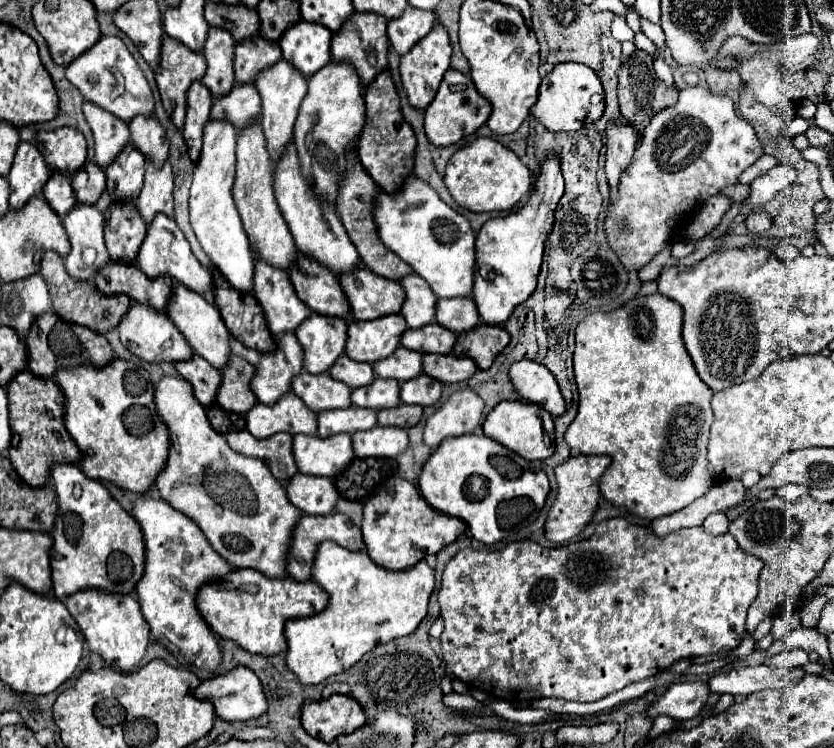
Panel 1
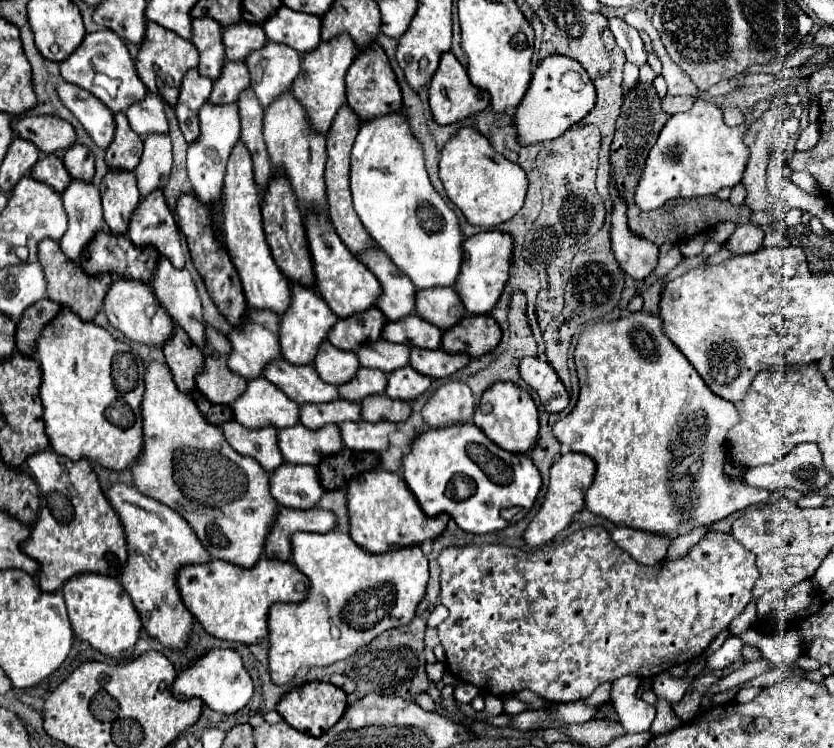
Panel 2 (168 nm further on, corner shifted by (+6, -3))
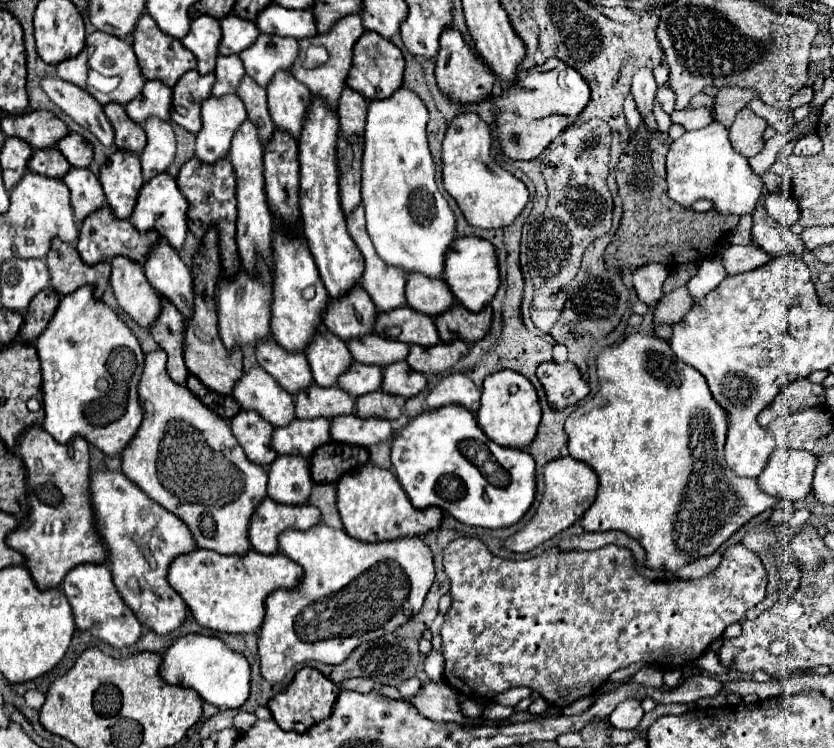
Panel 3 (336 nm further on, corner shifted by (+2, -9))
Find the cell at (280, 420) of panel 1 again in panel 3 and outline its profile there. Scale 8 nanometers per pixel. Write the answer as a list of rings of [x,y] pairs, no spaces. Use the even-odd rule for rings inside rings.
[[[262,368],[246,372],[232,392],[242,410],[258,412],[274,428],[288,426],[294,420],[294,398],[278,388],[276,380]]]

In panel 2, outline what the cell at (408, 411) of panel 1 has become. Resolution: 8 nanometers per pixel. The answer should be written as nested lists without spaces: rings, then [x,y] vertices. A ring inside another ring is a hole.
[[[372,394],[360,402],[362,420],[366,422],[402,422],[410,416],[410,402],[406,400],[392,400],[386,394]]]

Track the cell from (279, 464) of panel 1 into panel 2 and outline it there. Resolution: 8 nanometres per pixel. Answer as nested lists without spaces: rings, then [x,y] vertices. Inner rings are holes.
[[[230,420],[230,422],[222,424],[222,432],[224,432],[228,444],[236,452],[258,460],[258,464],[266,472],[274,472],[284,462],[282,454],[278,450],[278,438],[276,438],[274,426],[252,430],[252,428],[242,426],[236,420]]]

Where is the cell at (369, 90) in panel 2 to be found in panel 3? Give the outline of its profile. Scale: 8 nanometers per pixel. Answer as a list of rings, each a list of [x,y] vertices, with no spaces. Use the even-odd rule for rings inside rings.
[[[364,32],[354,46],[354,60],[348,72],[346,84],[348,88],[364,94],[366,100],[384,100],[392,96],[402,86],[402,72],[404,72],[404,56],[402,52],[386,38],[374,32]]]

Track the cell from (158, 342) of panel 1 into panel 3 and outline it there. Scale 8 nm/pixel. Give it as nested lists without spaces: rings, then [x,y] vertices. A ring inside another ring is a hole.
[[[116,256],[116,260],[112,258],[110,264],[110,286],[116,302],[138,326],[150,328],[162,312],[162,298],[148,284],[142,264],[136,264],[124,256]]]

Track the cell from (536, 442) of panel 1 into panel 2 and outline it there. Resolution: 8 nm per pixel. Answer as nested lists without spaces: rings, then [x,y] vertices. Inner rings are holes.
[[[496,382],[482,394],[482,400],[474,412],[474,424],[500,448],[514,454],[526,454],[532,446],[536,446],[538,408],[532,396],[516,382]]]

